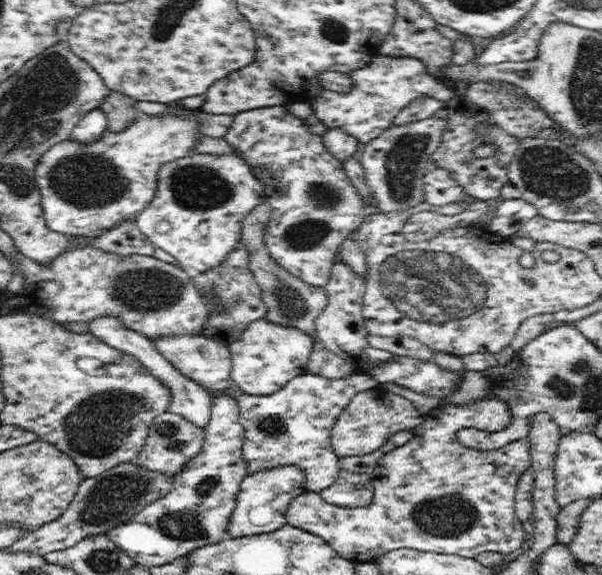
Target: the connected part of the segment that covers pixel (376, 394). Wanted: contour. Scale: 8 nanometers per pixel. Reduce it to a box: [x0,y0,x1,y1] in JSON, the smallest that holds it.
[330,387,425,457]

